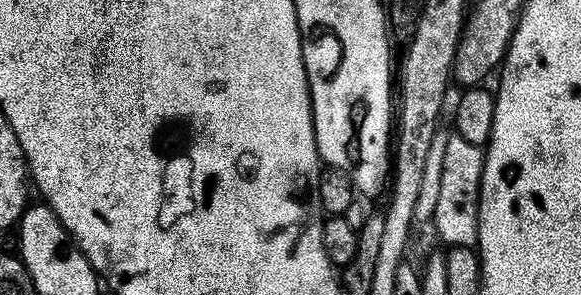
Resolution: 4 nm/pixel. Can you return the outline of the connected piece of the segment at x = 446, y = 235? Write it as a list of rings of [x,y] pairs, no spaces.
[[[449,135],[444,149],[440,193],[436,200],[431,228],[449,248],[476,249],[479,234],[479,194],[485,169],[485,148],[467,142],[462,136]]]

